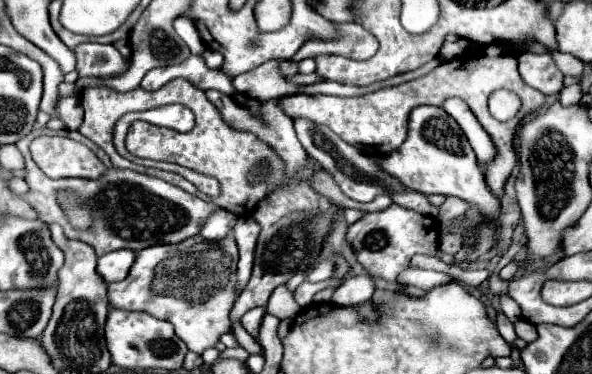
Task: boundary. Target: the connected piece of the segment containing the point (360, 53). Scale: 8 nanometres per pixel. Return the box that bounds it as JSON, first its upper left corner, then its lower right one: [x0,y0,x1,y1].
[296,24,378,62]

